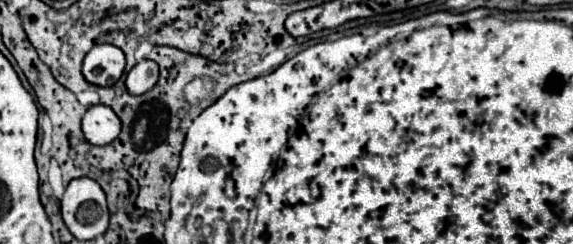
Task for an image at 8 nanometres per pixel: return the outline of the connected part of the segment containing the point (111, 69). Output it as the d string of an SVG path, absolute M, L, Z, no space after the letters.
M96 45L84 59L82 73L88 83L98 87L114 85L124 71L124 53L114 45Z

